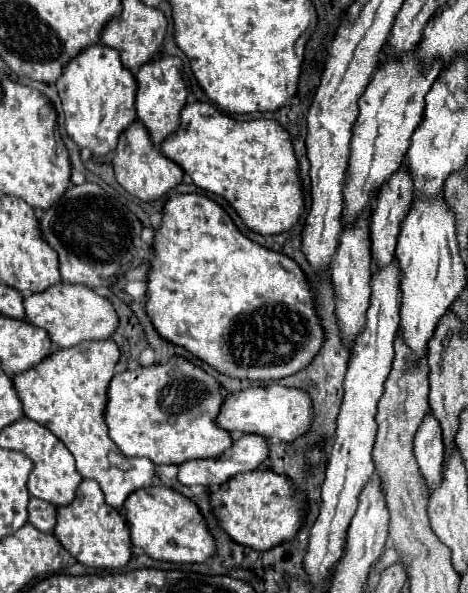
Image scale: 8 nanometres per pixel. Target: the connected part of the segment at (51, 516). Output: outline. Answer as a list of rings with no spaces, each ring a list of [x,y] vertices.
[[[31,497],[29,523],[35,525],[43,533],[53,533],[53,529],[57,525],[57,507],[47,501],[37,501],[37,497]]]

